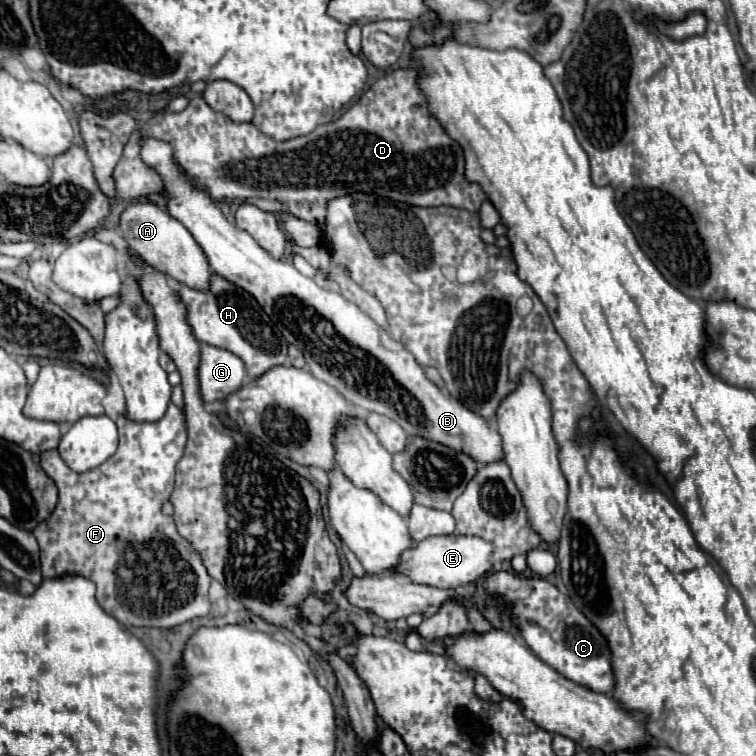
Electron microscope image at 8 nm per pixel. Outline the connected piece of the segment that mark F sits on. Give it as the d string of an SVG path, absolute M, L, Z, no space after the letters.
M169 404L167 414L157 422L131 422L127 418L117 420L119 448L105 464L87 470L73 472L57 450L41 454L41 468L55 482L59 500L49 520L43 520L33 536L41 548L41 574L45 578L57 578L65 572L77 572L91 578L97 584L99 604L115 616L123 626L153 626L173 628L191 618L201 618L211 612L209 586L211 578L195 552L195 548L177 532L171 516L163 516L161 506L169 500L175 484L175 466L183 456L187 444L187 418L183 408Z

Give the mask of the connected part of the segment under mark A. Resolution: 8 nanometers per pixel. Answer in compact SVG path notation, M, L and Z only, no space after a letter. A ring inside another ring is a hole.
M135 202L129 204L127 210L121 214L121 232L129 248L133 248L149 266L155 270L171 276L173 280L187 284L189 288L197 288L207 292L209 290L209 280L213 276L209 260L201 246L195 242L191 232L177 222L173 216L169 216L165 210L151 202Z

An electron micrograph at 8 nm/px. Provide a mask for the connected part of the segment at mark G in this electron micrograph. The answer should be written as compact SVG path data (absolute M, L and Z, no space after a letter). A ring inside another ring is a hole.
M201 344L199 388L207 404L225 402L233 392L241 390L247 378L245 364L229 350Z

